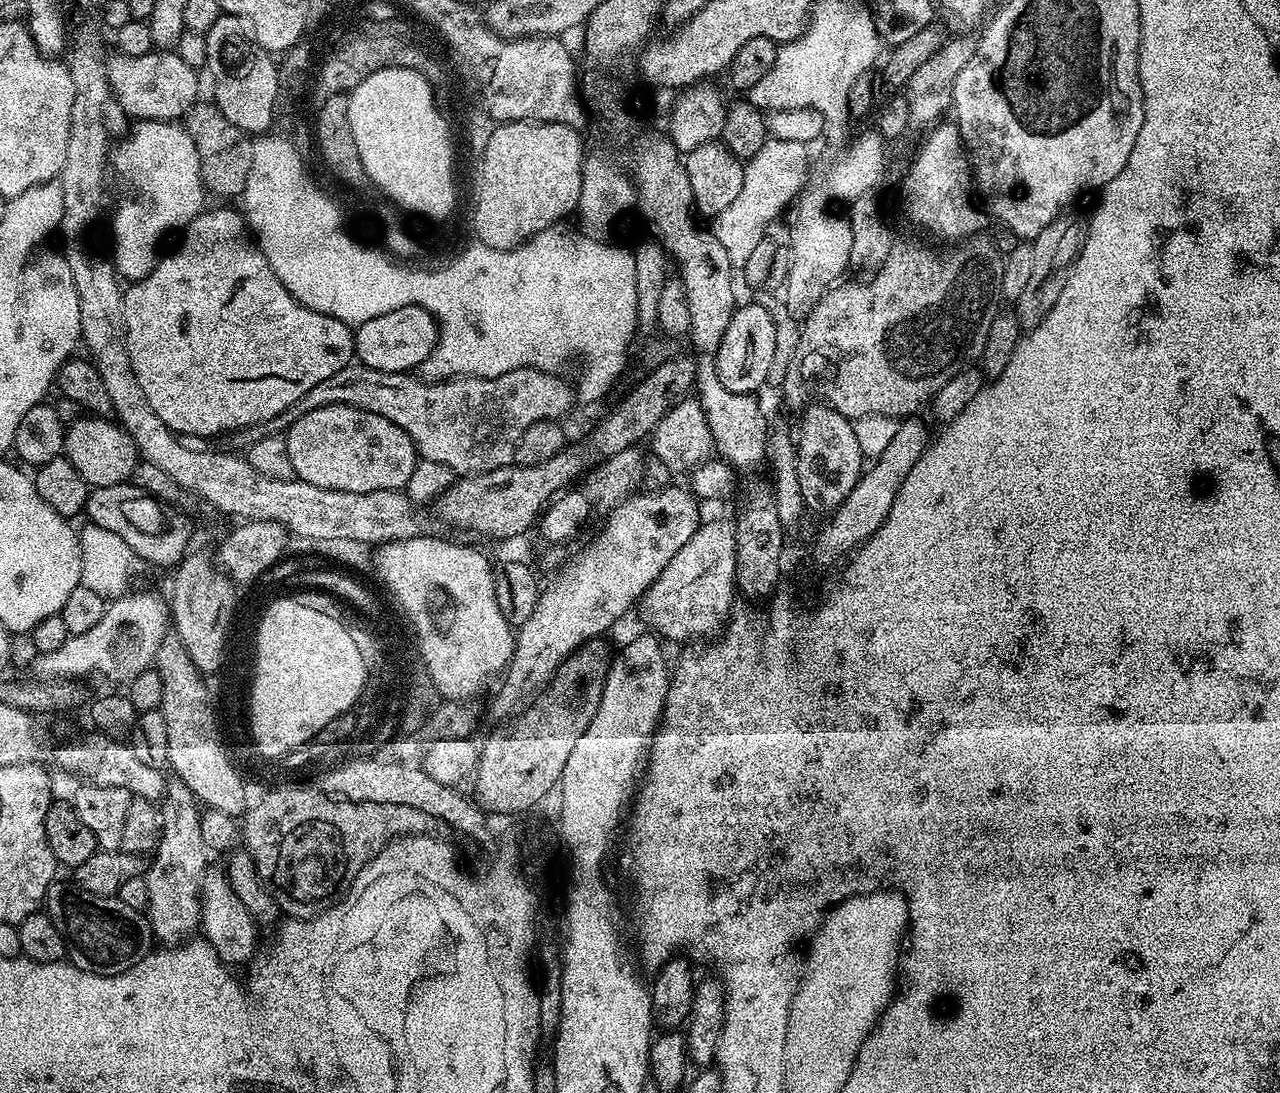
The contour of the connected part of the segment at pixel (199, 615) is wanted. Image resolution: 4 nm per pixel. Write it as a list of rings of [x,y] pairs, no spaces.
[[[185,555],[175,569],[176,577],[172,580],[172,600],[170,599],[170,620],[176,623],[175,639],[182,646],[186,646],[193,656],[193,660],[201,668],[216,668],[220,657],[221,640],[224,636],[228,613],[236,612],[237,585],[218,570],[204,556]]]

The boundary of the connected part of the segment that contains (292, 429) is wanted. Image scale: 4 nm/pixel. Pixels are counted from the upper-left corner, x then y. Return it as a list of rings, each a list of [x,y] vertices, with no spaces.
[[[345,404],[322,406],[302,414],[302,418],[288,427],[286,439],[295,479],[326,490],[358,494],[374,490],[404,490],[418,461],[414,442],[394,426],[394,422],[386,422],[382,414],[370,414]]]

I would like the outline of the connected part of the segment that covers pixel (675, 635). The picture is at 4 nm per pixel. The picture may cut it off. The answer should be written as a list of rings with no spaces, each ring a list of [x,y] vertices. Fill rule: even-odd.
[[[712,520],[701,523],[696,533],[670,558],[668,565],[658,574],[658,578],[644,591],[638,601],[640,620],[653,628],[653,633],[659,634],[665,641],[692,640],[688,642],[704,642],[715,637],[723,624],[729,623],[733,615],[732,599],[738,596],[736,587],[736,530],[731,523],[724,520]]]

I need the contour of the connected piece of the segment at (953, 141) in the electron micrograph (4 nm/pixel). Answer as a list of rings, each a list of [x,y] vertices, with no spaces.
[[[945,122],[937,123],[935,127],[933,127],[931,131],[927,133],[927,136],[924,138],[927,138],[924,145],[922,145],[920,150],[917,152],[916,158],[913,160],[912,166],[909,168],[908,174],[904,178],[904,216],[909,220],[910,223],[913,224],[914,227],[921,228],[921,230],[924,232],[929,232],[929,234],[932,235],[936,240],[960,240],[956,242],[964,242],[969,238],[972,238],[967,238],[967,236],[974,235],[975,232],[983,226],[985,213],[983,211],[980,213],[979,210],[976,209],[975,202],[972,201],[972,192],[974,196],[974,177],[972,175],[972,166],[970,163],[970,157],[964,147],[964,142],[960,138],[958,126],[955,122],[948,122],[948,124],[944,123]]]

